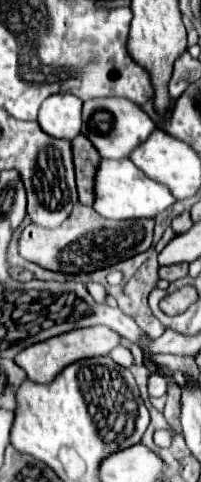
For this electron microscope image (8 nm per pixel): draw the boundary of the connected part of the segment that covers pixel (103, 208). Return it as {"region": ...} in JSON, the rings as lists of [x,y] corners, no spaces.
{"region":[[[101,161],[101,171],[97,173],[97,195],[93,209],[107,219],[155,219],[175,203],[167,185],[149,179],[139,167],[129,161]]]}

